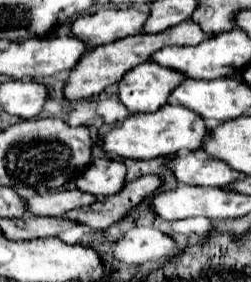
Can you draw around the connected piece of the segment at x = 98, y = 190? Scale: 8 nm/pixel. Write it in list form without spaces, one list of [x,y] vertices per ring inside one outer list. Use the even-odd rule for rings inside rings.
[[[96,159],[76,181],[80,191],[106,197],[122,191],[126,185],[126,165],[116,159]]]

